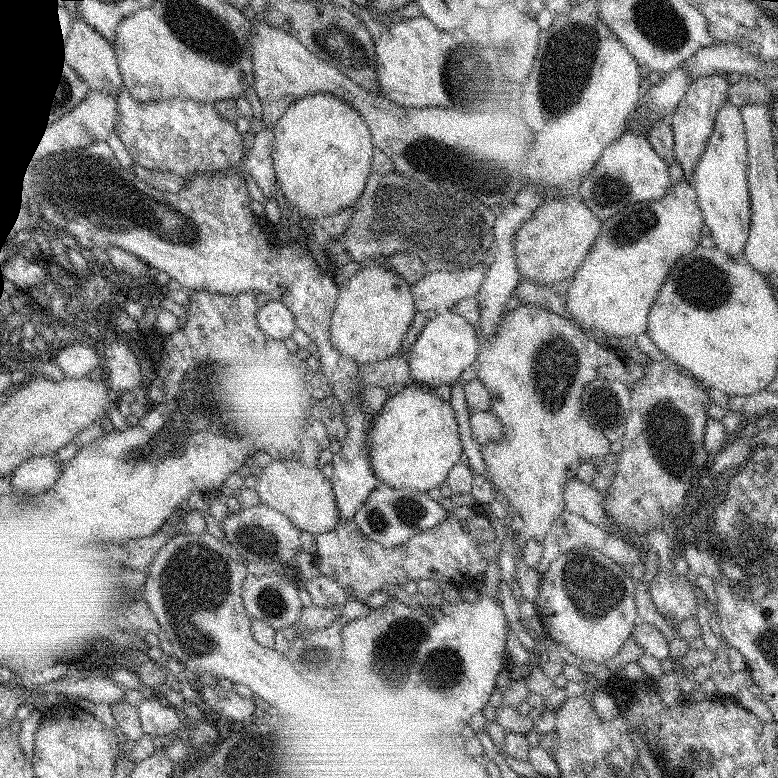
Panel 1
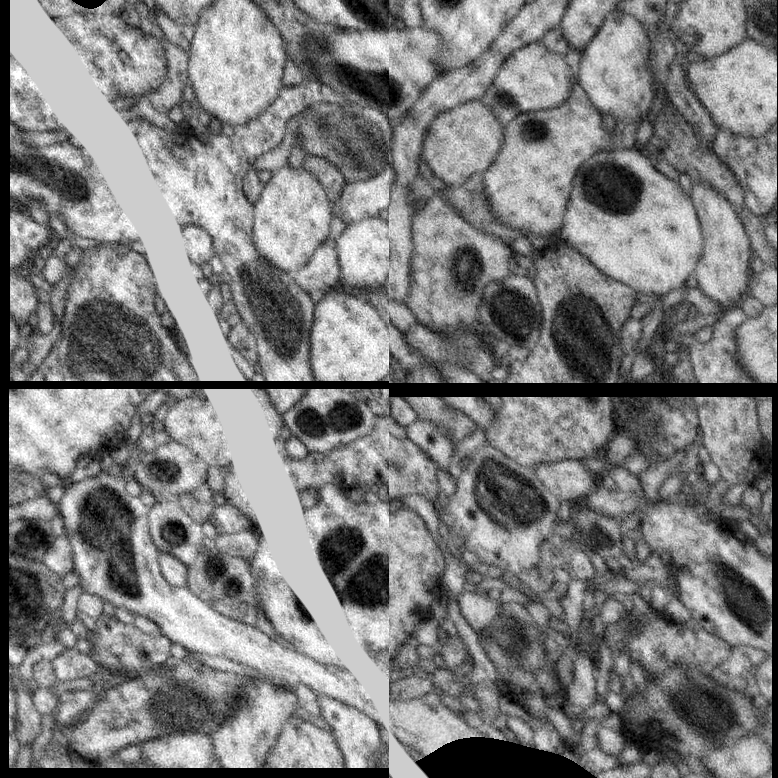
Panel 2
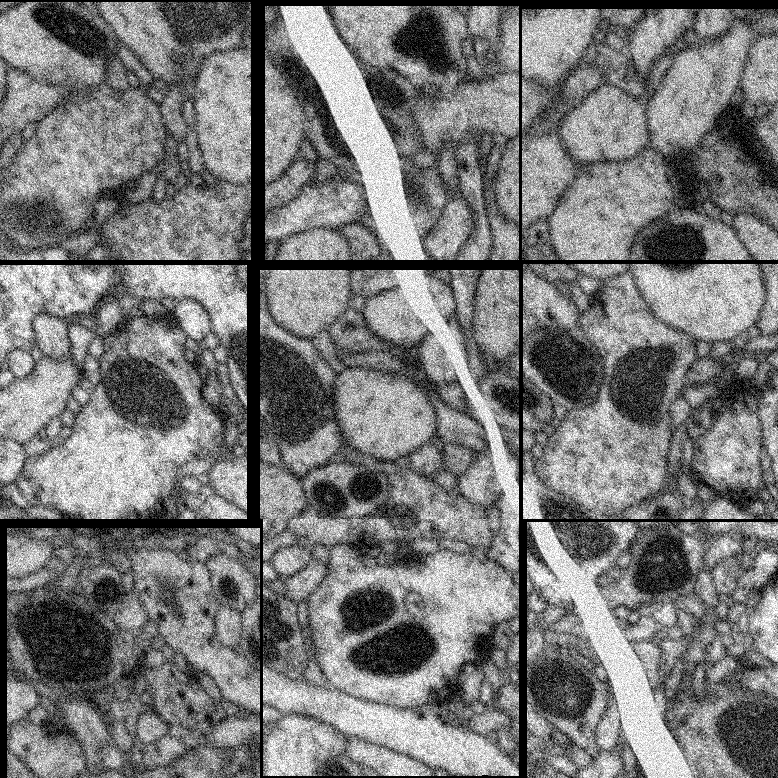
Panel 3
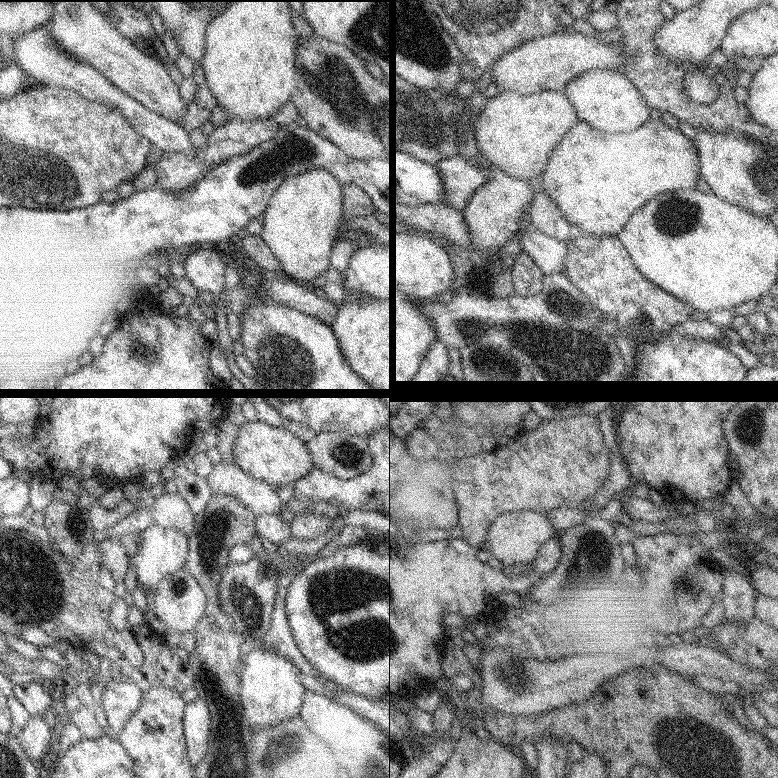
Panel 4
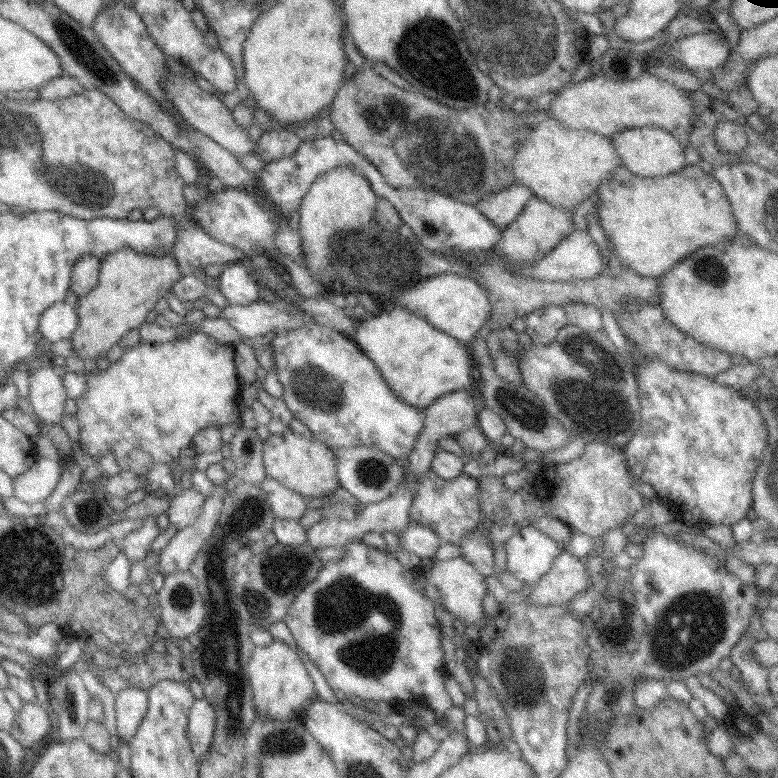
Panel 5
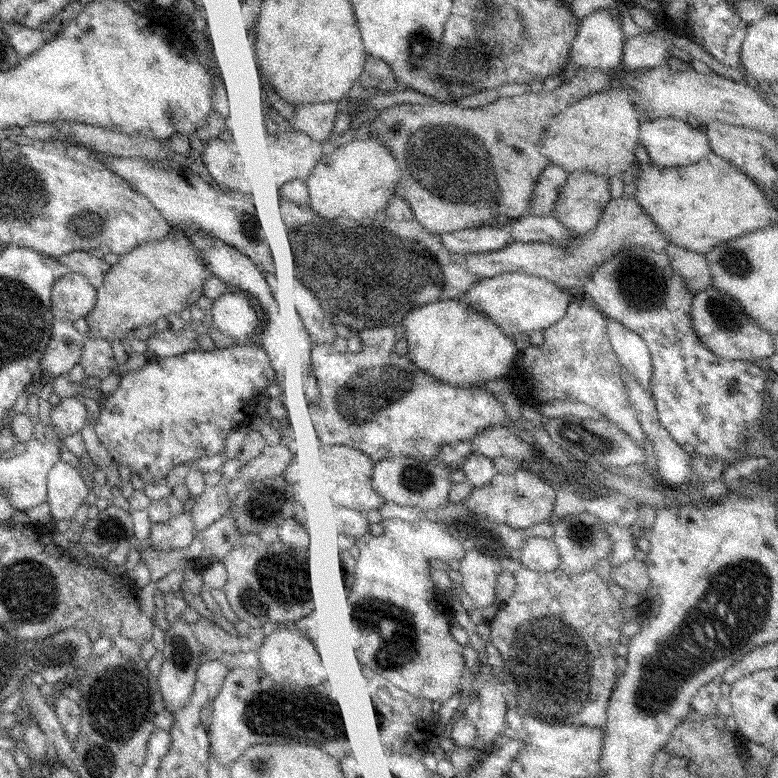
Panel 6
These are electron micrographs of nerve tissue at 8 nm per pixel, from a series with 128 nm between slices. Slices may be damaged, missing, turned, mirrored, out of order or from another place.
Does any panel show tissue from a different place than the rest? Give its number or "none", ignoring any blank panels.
none

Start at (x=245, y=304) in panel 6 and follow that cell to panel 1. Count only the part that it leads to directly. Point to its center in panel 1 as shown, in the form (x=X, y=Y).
(x=275, y=322)

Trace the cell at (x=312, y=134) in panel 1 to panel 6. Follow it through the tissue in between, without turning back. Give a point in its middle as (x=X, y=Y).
(x=307, y=44)

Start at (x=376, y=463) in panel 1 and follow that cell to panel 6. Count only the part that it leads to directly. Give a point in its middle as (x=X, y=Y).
(x=453, y=344)

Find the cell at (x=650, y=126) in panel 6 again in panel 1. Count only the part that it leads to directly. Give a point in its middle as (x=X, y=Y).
(x=628, y=171)

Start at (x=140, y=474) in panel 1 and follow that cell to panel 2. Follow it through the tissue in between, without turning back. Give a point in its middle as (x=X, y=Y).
(x=113, y=353)

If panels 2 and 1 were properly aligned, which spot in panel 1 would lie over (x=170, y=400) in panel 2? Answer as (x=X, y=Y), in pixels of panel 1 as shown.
(x=271, y=462)

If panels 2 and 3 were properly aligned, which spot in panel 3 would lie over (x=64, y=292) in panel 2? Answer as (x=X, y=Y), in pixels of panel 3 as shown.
(x=101, y=349)

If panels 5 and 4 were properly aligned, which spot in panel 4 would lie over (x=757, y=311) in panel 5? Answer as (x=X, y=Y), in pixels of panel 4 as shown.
(x=737, y=257)

